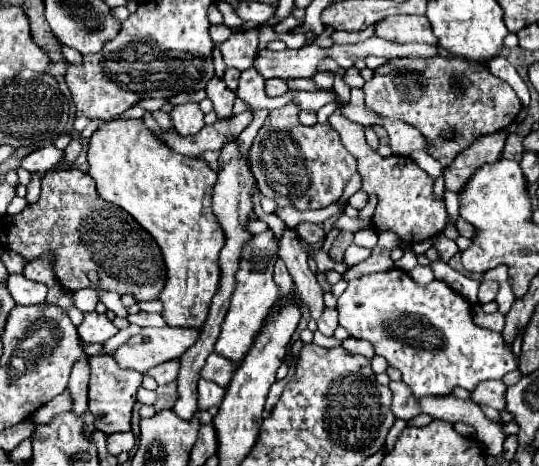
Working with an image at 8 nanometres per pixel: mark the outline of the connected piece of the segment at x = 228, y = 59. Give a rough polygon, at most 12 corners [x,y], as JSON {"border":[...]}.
{"border":[[257,28],[231,34],[219,46],[225,64],[241,72],[257,52]]}

